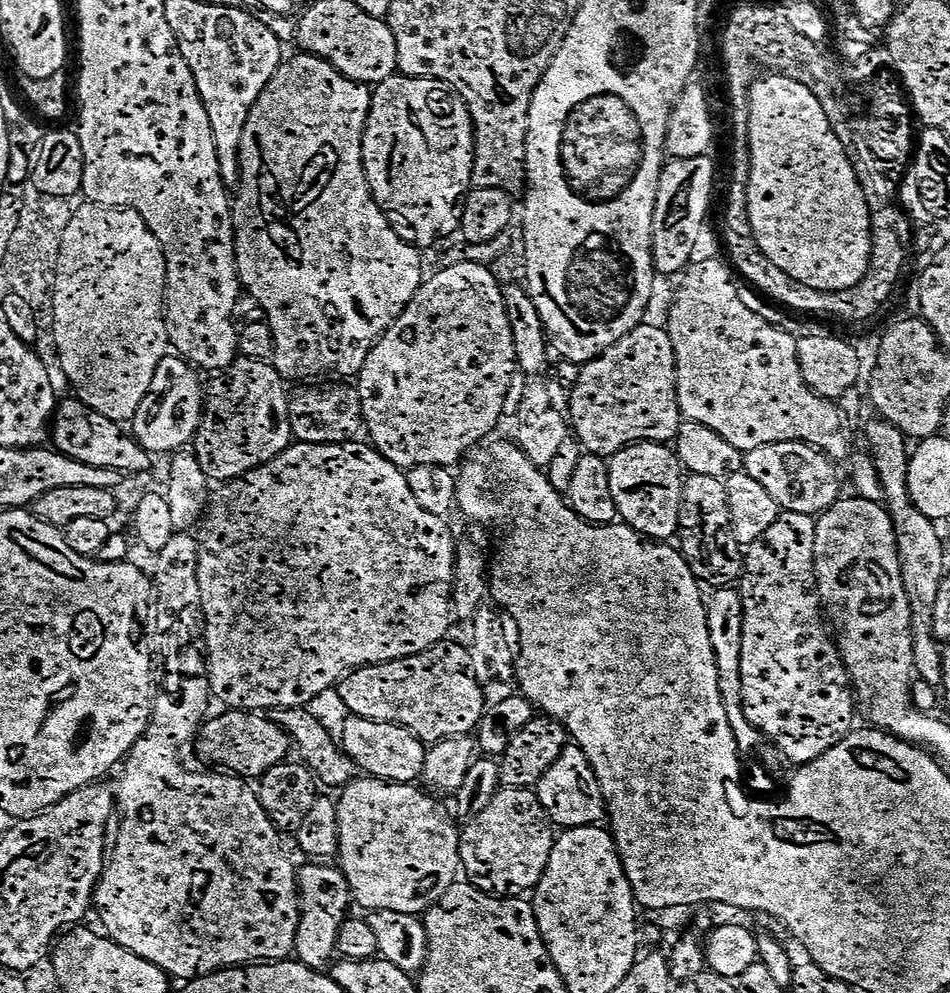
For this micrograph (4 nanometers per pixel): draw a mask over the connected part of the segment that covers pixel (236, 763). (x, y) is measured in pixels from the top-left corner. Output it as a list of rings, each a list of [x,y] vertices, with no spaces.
[[[224,710],[221,713],[221,716],[213,715],[205,719],[194,744],[197,754],[208,763],[205,765],[215,766],[241,778],[261,778],[272,767],[289,759],[288,751],[293,751],[294,741],[267,715],[239,710]]]

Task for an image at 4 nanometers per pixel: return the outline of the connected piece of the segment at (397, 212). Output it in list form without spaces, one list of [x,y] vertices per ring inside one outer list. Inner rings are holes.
[[[394,74],[375,85],[362,142],[364,173],[377,206],[397,225],[405,224],[412,231],[411,239],[421,249],[431,249],[435,240],[459,229],[458,209],[473,187],[473,155],[474,133],[468,107],[449,84],[427,78],[414,82],[414,76]]]

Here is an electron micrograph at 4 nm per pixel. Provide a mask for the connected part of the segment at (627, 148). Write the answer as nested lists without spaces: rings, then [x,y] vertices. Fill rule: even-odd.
[[[584,104],[572,116],[570,126],[566,130],[564,162],[568,166],[570,178],[578,190],[582,190],[592,198],[606,198],[606,196],[612,196],[612,192],[618,192],[626,182],[622,174],[634,172],[634,164],[638,162],[638,156],[640,156],[640,162],[644,156],[646,138],[622,138],[624,142],[620,142],[616,140],[616,132],[610,138],[606,138],[604,126],[600,132],[600,124],[616,124],[616,114],[620,112],[626,112],[622,104]],[[604,118],[612,118],[612,120],[606,122]]]

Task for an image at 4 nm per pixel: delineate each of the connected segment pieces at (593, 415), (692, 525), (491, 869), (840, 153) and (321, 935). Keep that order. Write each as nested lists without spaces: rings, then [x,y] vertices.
[[[641,323],[596,360],[583,365],[580,377],[570,390],[572,401],[566,407],[570,428],[585,453],[611,458],[632,444],[668,444],[679,434],[682,417],[676,393],[676,355],[667,331],[650,329]]]
[[[689,475],[684,482],[682,502],[680,503],[680,530],[678,533],[679,551],[684,553],[684,560],[690,566],[701,585],[709,589],[730,588],[739,585],[740,577],[744,575],[745,549],[734,538],[734,526],[730,518],[730,502],[726,494],[726,483],[718,478]]]
[[[499,789],[488,806],[470,821],[461,831],[459,848],[461,871],[467,881],[480,892],[501,898],[533,891],[549,864],[556,837],[554,826],[535,791]]]
[[[777,75],[757,79],[749,90],[750,182],[748,213],[756,245],[794,282],[819,292],[857,288],[872,261],[872,215],[848,152],[830,130],[822,102],[799,82]]]
[[[308,862],[305,868],[301,867],[298,872],[298,887],[300,890],[300,921],[298,922],[294,956],[308,968],[324,970],[337,959],[339,930],[350,916],[348,904],[353,903],[352,891],[348,889],[346,878],[339,867],[328,862]]]

